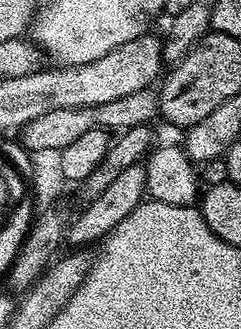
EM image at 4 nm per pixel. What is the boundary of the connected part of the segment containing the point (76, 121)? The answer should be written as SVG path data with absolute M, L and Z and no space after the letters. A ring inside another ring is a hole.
M143 88L142 90L134 90L134 94L125 94L123 98L118 98L114 102L102 102L98 106L90 106L89 108L67 108L66 110L50 110L46 114L42 114L41 117L34 118L33 121L25 124L22 128L22 143L25 148L31 151L38 150L60 150L66 146L70 146L70 142L74 142L75 139L81 134L86 134L86 130L91 128L103 128L105 130L113 130L117 133L130 130L134 126L148 126L153 122L152 119L157 119L160 110L160 98L159 95L152 88Z

